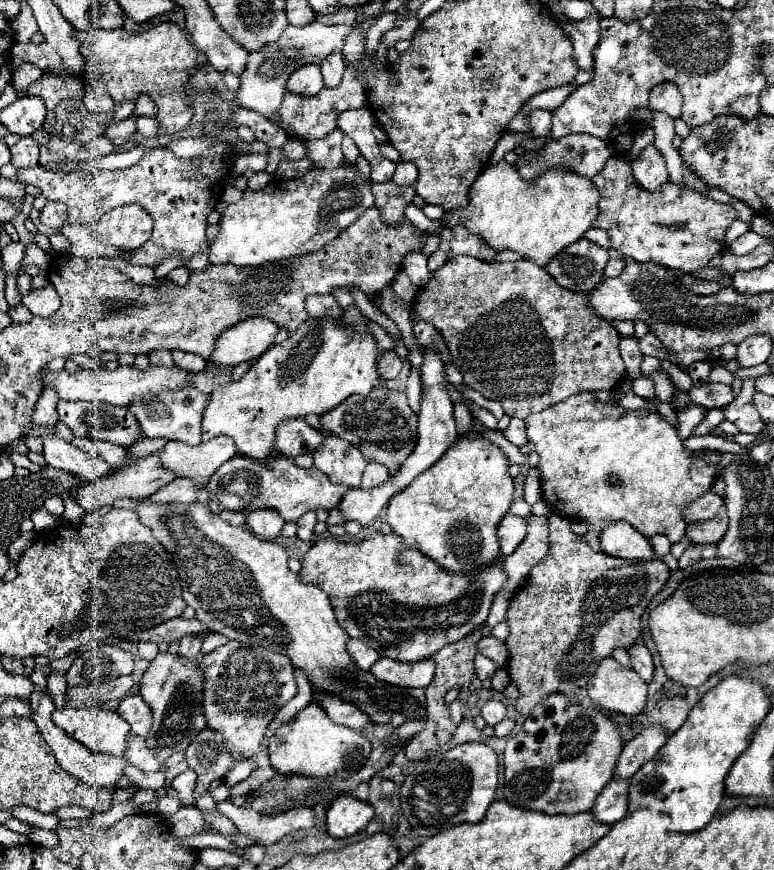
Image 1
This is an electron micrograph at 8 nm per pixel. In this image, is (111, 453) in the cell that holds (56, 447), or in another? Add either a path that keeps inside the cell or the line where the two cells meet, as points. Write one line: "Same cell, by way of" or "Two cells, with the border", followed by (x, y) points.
Two cells, with the border (71, 441), (72, 445), (77, 446), (77, 448), (80, 448), (87, 454), (91, 454), (92, 457), (102, 458), (115, 470)

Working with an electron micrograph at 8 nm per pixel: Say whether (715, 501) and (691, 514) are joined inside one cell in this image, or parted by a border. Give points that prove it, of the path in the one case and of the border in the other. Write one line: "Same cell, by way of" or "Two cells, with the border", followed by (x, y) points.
Same cell, by way of (705, 514)

